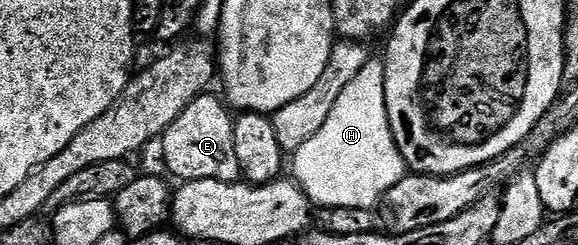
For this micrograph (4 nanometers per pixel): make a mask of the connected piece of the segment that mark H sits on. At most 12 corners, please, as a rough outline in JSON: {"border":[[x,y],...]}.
{"border":[[372,59],[293,155],[312,206],[374,210],[408,172]]}

